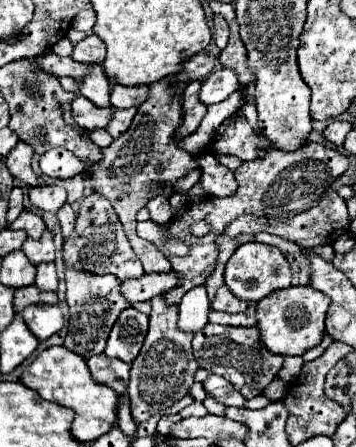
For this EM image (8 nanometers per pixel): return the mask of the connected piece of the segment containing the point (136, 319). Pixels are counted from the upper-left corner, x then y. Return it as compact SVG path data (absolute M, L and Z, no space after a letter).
M128 307L118 317L118 323L114 323L104 353L122 359L126 363L132 363L134 357L140 353L146 331L148 331L148 315Z

